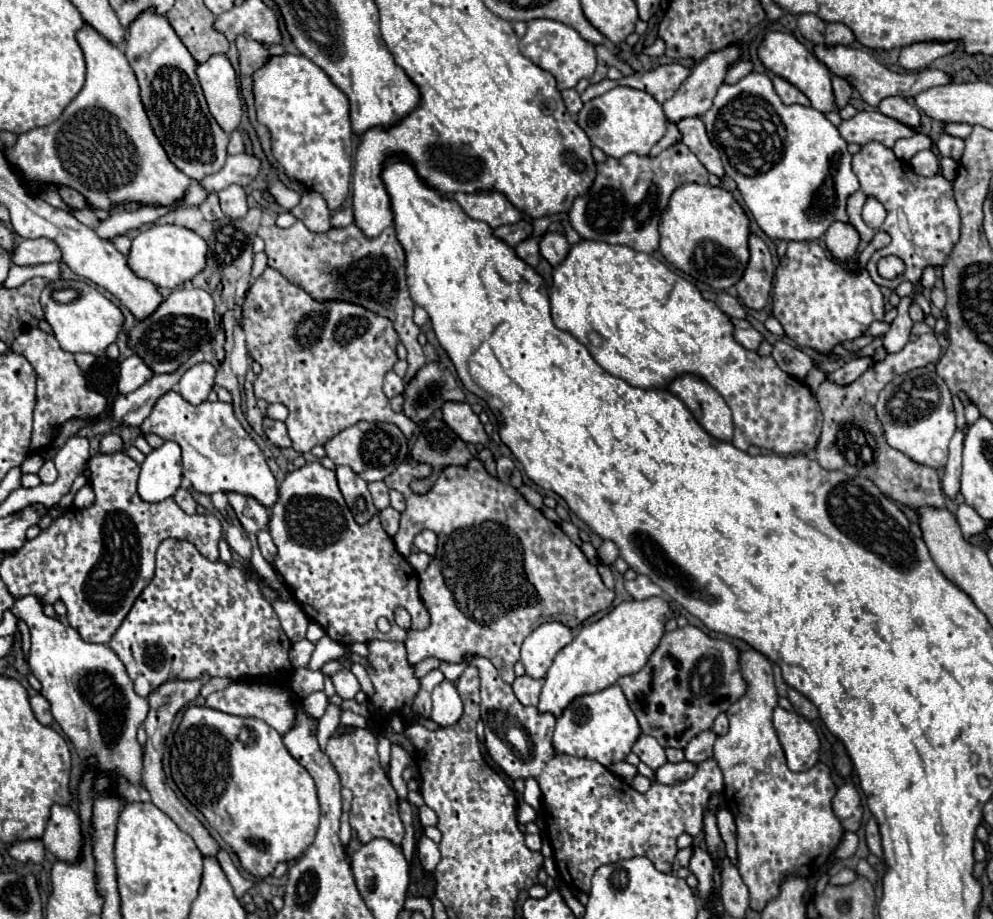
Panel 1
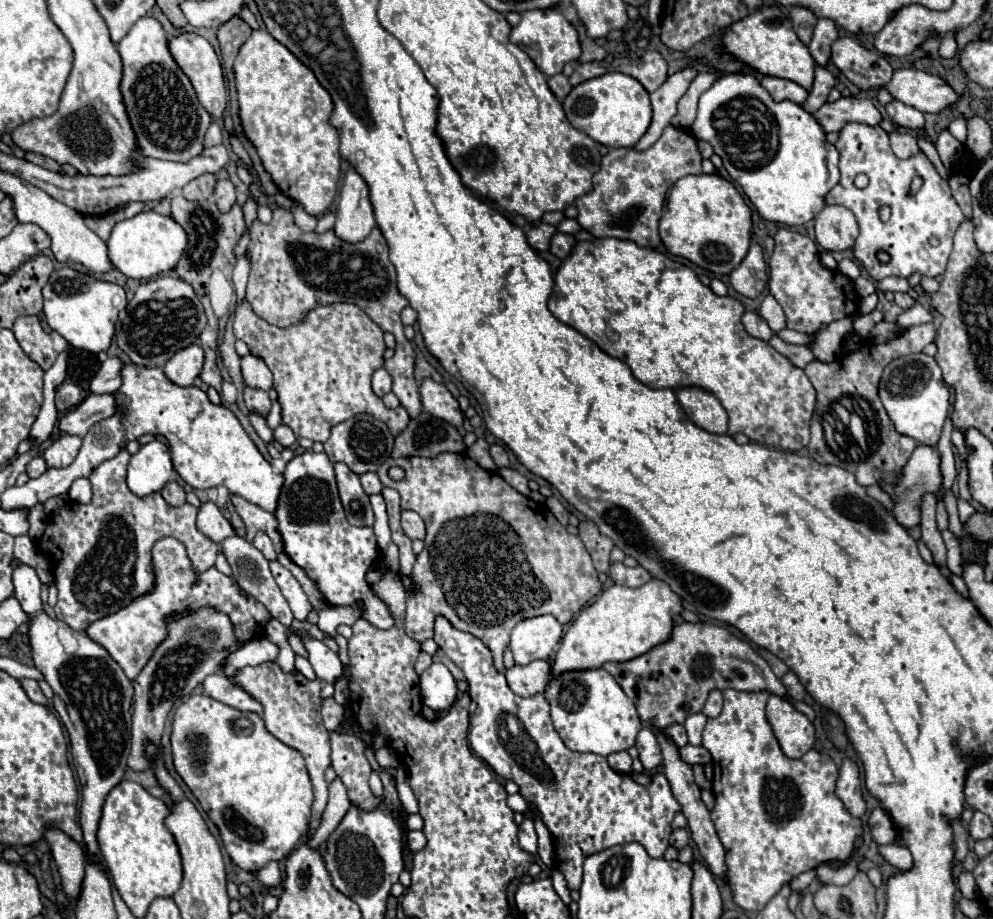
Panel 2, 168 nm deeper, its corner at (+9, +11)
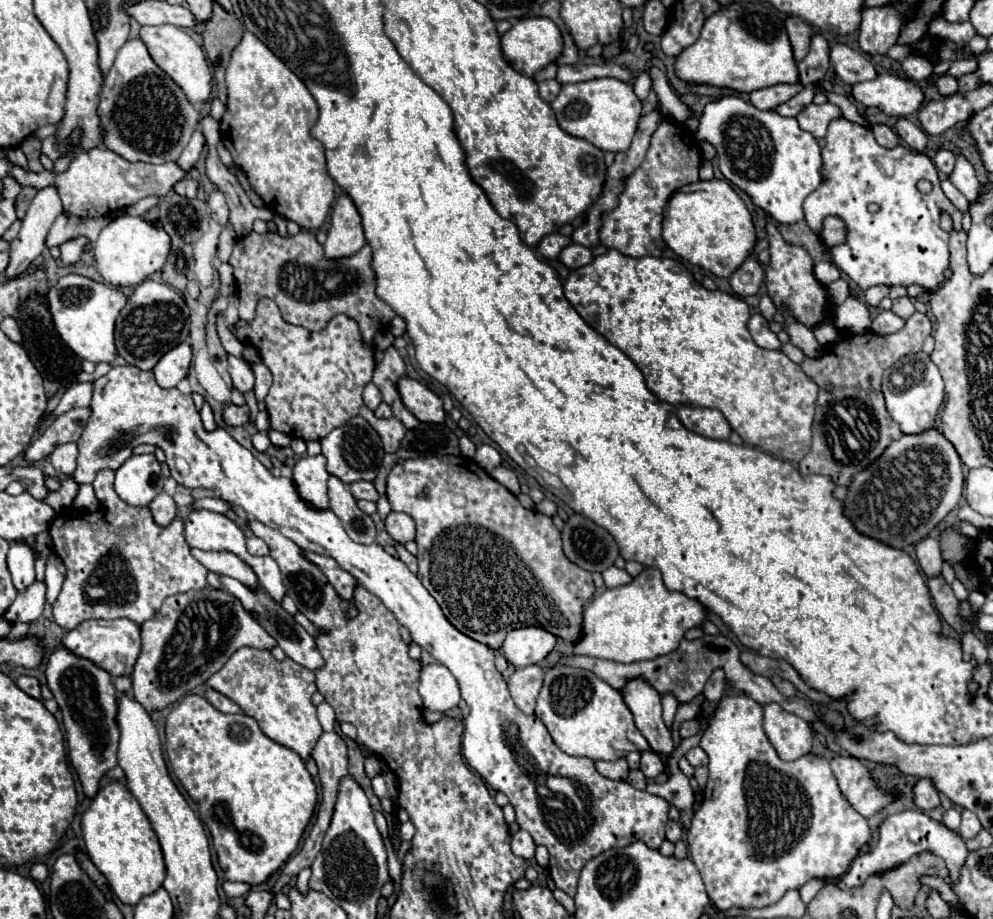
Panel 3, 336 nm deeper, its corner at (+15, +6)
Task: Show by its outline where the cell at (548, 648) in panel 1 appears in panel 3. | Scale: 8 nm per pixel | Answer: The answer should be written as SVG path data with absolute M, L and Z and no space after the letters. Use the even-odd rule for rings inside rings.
M521 627L507 633L503 651L509 663L515 667L525 667L543 661L555 647L555 641L555 635L547 633L541 627Z

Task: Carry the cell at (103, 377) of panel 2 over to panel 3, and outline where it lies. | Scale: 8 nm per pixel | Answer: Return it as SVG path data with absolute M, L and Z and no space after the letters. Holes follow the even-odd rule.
M79 383L79 385L73 385L71 389L67 389L67 393L61 397L59 405L49 411L47 415L43 415L39 421L49 421L49 419L55 419L59 415L63 415L65 411L73 409L73 407L87 407L89 405L89 397L93 393L93 385L91 383Z

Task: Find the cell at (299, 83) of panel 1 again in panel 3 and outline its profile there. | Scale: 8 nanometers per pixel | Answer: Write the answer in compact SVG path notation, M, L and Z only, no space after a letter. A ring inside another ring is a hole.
M249 31L233 49L225 81L229 99L221 119L221 137L233 163L243 169L253 191L265 201L265 207L287 221L295 221L301 229L317 231L329 215L335 183L325 169L321 141L309 133L319 117L309 89Z

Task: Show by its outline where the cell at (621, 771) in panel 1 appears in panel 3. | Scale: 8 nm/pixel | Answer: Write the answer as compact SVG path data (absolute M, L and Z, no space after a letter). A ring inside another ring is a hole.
M617 759L617 761L597 761L595 767L607 779L627 779L627 773L629 773L629 767L627 767L627 761L625 759Z

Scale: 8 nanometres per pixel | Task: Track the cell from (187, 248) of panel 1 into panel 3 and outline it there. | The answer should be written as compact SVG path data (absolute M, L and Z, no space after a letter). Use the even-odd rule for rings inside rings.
M119 215L99 233L99 239L93 243L93 253L95 267L107 283L115 287L139 285L151 273L161 271L161 267L165 265L165 259L169 255L169 235L165 233L165 229L145 221L143 217Z

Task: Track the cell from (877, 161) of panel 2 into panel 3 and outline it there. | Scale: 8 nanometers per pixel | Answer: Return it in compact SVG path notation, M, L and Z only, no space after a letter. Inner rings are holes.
M843 117L829 123L825 139L827 145L821 149L823 181L805 199L803 209L807 225L817 235L823 229L825 217L837 215L845 221L845 243L827 247L831 261L847 273L861 291L873 285L919 285L927 291L937 289L949 275L949 233L939 227L939 215L947 211L953 217L955 231L961 231L963 213L941 191L933 161L903 145L893 149L881 147L871 129ZM921 179L933 183L929 195L917 189ZM869 203L877 203L879 211L867 211Z

